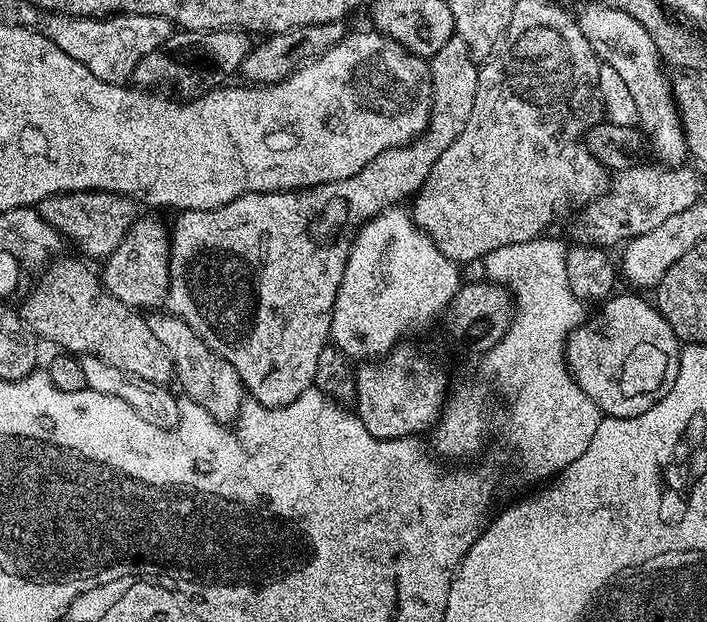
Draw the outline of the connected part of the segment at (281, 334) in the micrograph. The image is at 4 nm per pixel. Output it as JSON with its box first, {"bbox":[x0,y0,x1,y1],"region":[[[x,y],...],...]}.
{"bbox":[168,35,478,408],"region":[[[455,35],[438,50],[438,54],[430,57],[430,67],[432,69],[432,120],[428,123],[428,128],[424,131],[419,140],[403,147],[391,148],[378,158],[374,158],[358,174],[354,174],[345,180],[339,180],[327,186],[317,186],[314,188],[301,188],[295,192],[245,192],[243,196],[234,198],[217,208],[202,210],[201,212],[181,211],[176,220],[176,233],[173,231],[170,236],[170,261],[168,263],[168,275],[170,283],[168,285],[168,295],[170,297],[171,311],[179,316],[185,324],[189,324],[195,330],[196,335],[216,353],[222,360],[227,360],[228,364],[234,368],[244,386],[244,391],[255,403],[261,404],[263,408],[281,408],[290,402],[297,400],[299,396],[308,388],[313,387],[315,371],[318,369],[318,358],[326,343],[332,328],[332,307],[336,304],[338,286],[344,277],[344,271],[348,265],[348,255],[352,249],[352,241],[356,239],[363,224],[385,212],[388,208],[399,205],[404,199],[415,197],[420,191],[420,187],[426,182],[434,162],[466,130],[466,120],[470,118],[470,110],[474,110],[474,96],[478,94],[478,67],[477,57],[462,42],[460,37]]]}

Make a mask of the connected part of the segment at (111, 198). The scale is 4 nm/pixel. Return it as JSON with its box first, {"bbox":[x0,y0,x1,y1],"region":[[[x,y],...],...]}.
{"bbox":[38,192,138,258],"region":[[[57,192],[55,196],[48,196],[40,201],[38,211],[43,220],[55,232],[59,232],[65,241],[73,240],[88,256],[107,258],[129,235],[138,216],[135,207],[137,208],[137,205],[131,199],[121,199],[115,192]]]}

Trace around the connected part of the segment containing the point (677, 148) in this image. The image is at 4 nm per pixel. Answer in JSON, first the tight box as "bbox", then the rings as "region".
{"bbox":[574,4,688,166],"region":[[[584,4],[575,9],[574,19],[579,26],[592,55],[601,65],[613,68],[630,89],[634,98],[638,127],[647,143],[661,156],[668,166],[680,166],[688,156],[688,144],[684,140],[684,127],[680,125],[680,113],[676,110],[676,99],[672,97],[669,77],[664,77],[660,65],[662,53],[656,47],[656,37],[642,26],[623,7],[611,8],[608,4]]]}

